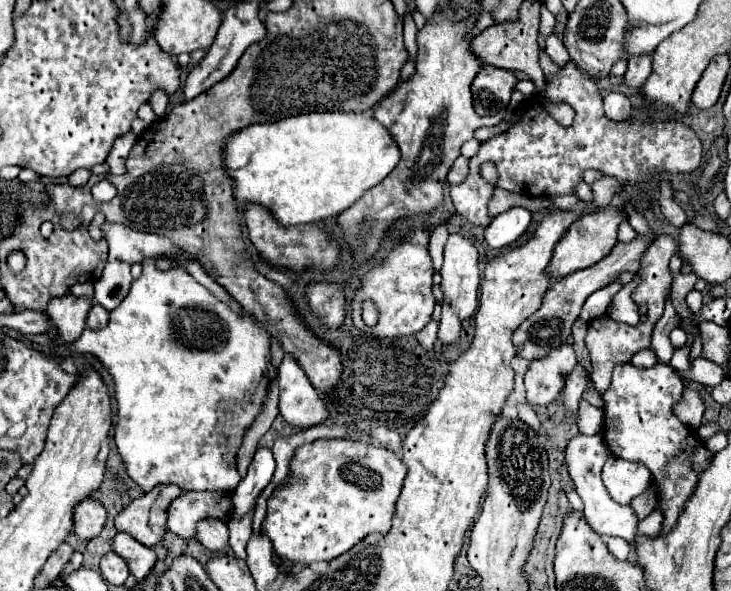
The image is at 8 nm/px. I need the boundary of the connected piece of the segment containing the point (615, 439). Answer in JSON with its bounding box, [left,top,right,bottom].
[602,363,714,532]

